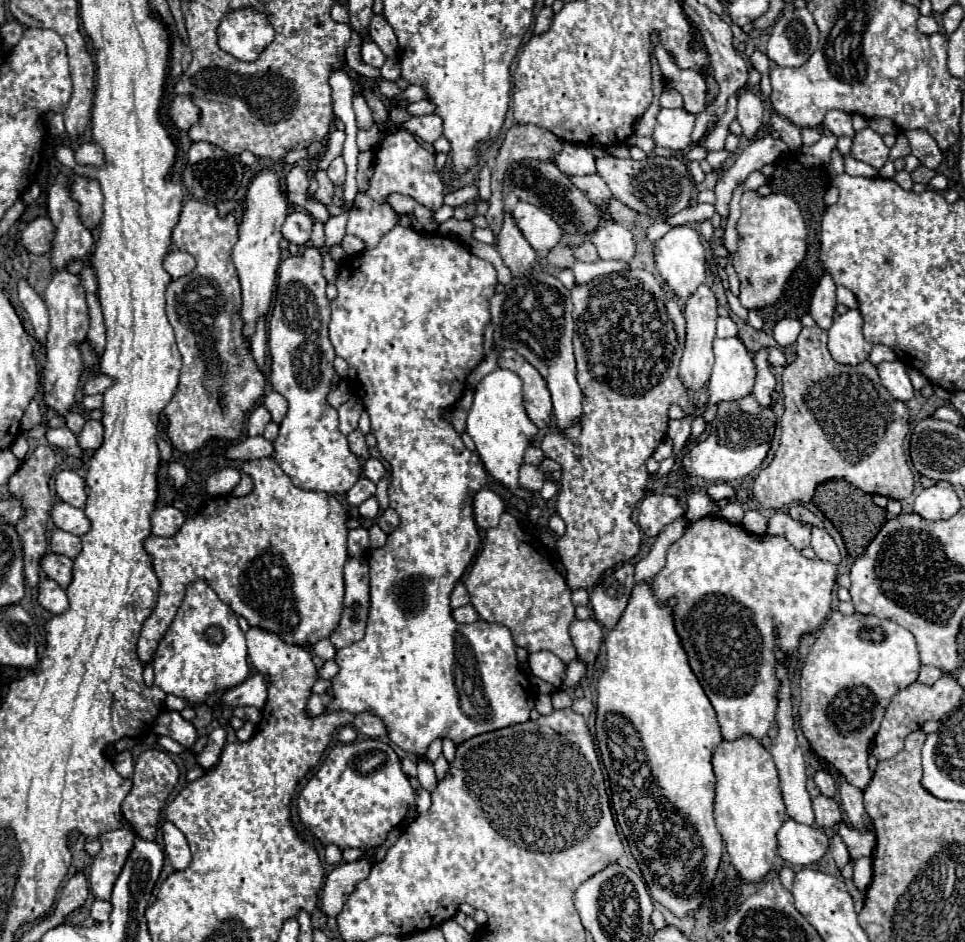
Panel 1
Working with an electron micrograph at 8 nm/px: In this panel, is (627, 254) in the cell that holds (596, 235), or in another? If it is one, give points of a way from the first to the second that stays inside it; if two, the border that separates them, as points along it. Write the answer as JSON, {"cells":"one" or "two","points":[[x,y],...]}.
{"cells":"one","points":[[612,242]]}

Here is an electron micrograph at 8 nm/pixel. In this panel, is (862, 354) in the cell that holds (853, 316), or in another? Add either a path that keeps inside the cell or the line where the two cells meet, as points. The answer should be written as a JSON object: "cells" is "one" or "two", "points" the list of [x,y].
{"cells":"one","points":[[854,335]]}

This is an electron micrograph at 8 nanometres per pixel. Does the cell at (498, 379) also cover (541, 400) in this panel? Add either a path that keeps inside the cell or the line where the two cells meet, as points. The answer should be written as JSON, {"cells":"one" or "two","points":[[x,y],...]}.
{"cells":"two","points":[[498,367],[500,369],[512,370],[521,379],[525,410],[531,422],[538,429]]}

